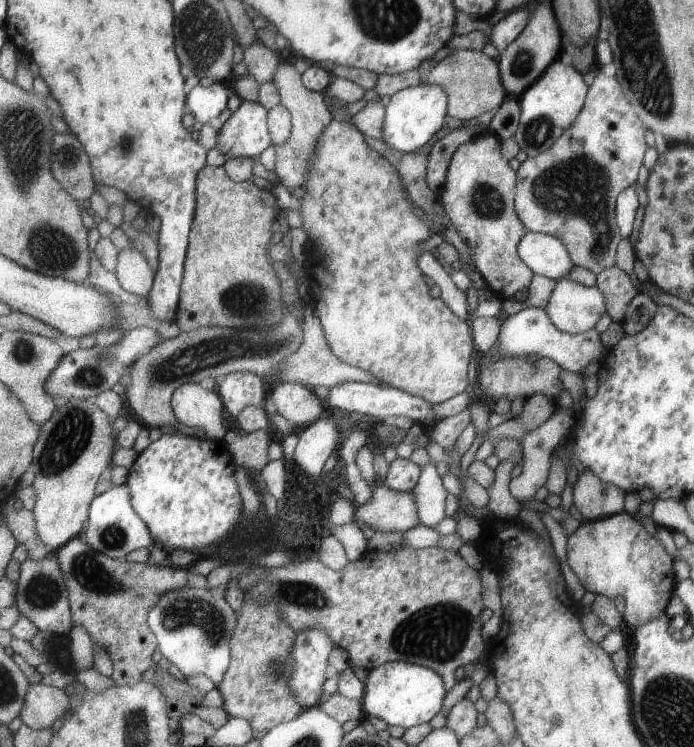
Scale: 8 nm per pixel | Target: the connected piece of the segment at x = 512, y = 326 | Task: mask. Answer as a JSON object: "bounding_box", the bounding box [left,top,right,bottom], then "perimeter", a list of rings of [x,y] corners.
{"bounding_box":[499,307,609,374],"perimeter":[[[526,307],[518,314],[503,314],[501,319],[503,322],[499,330],[499,353],[507,357],[538,354],[540,358],[554,359],[564,370],[582,374],[590,362],[597,360],[599,364],[602,364],[609,351],[602,345],[600,334],[596,329],[579,335],[571,335],[557,330],[545,308]]]}

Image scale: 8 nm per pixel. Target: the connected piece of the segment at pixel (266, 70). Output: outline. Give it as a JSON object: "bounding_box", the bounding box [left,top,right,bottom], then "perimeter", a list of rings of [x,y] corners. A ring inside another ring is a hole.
{"bounding_box":[243,41,280,85],"perimeter":[[[259,41],[245,49],[243,61],[260,85],[273,80],[280,64],[275,51]]]}

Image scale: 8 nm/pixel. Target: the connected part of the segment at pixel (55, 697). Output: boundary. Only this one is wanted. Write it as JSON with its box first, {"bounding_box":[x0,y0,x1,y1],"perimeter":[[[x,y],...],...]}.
{"bounding_box":[21,682,72,731],"perimeter":[[[40,682],[31,684],[21,716],[24,724],[41,731],[54,726],[58,719],[63,721],[69,712],[72,712],[72,698],[66,690]]]}

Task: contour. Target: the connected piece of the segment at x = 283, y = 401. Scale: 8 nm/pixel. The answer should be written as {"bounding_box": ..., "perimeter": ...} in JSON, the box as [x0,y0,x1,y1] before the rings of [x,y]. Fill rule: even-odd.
{"bounding_box":[268,381,324,430],"perimeter":[[[278,381],[268,388],[278,413],[300,430],[320,419],[324,406],[310,387]]]}

